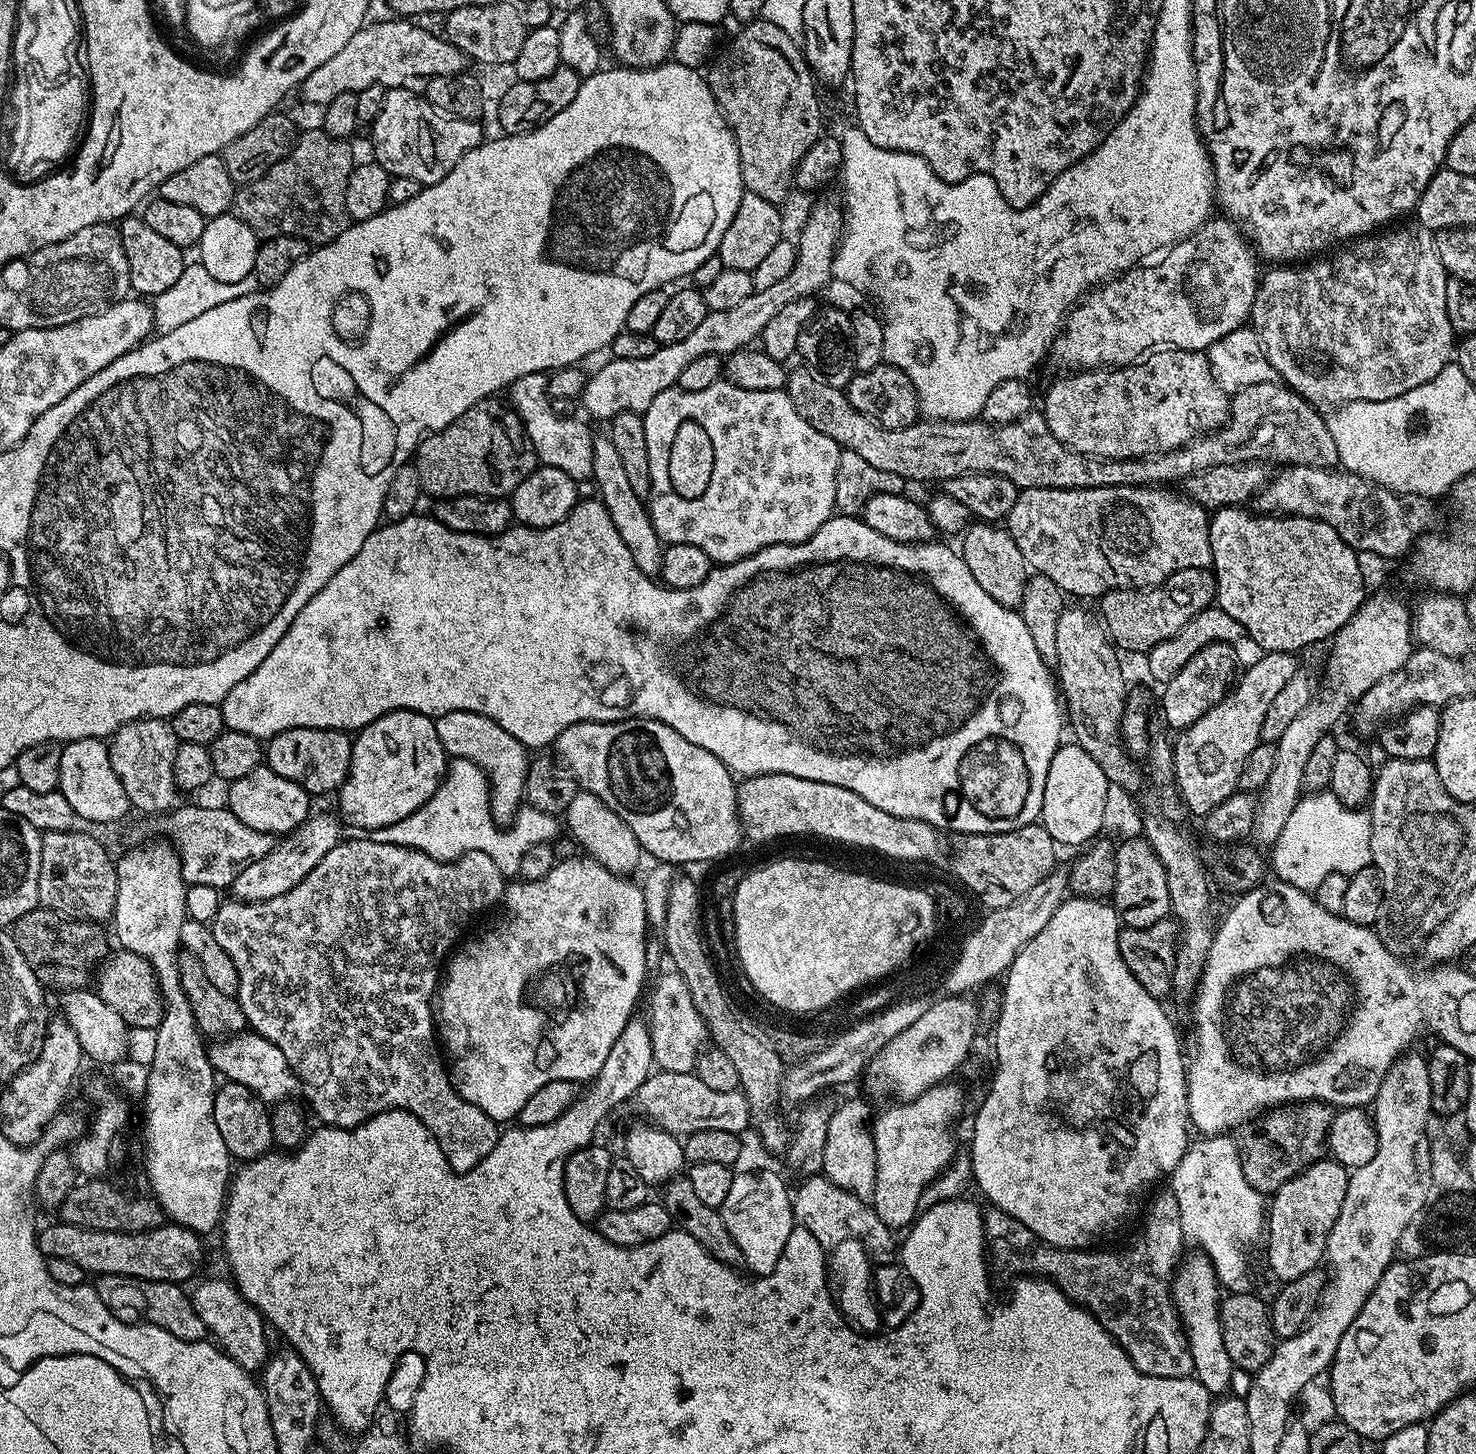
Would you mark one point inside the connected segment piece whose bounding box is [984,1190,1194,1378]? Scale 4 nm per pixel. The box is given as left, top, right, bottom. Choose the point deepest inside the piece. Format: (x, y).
(1129, 1293)

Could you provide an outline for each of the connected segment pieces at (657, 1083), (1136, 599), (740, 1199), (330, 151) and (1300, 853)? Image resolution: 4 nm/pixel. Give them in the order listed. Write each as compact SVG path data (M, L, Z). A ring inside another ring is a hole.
M653 1071L646 1082L638 1086L634 1104L640 1107L644 1115L641 1117L681 1138L698 1130L726 1130L740 1134L750 1124L748 1103L743 1091L710 1090L710 1086L703 1084L692 1072Z
M1208 568L1178 570L1165 583L1154 588L1113 588L1099 597L1099 619L1117 649L1147 654L1158 642L1174 638L1194 614L1213 607L1216 599L1216 574Z
M776 1172L733 1175L726 1202L720 1207L720 1217L726 1222L726 1230L730 1230L730 1238L734 1238L738 1250L742 1250L747 1271L757 1277L769 1276L786 1252L786 1242L790 1242L794 1227L790 1188L784 1185L783 1178Z
M316 126L309 132L301 131L296 138L296 145L282 158L282 162L274 162L262 178L258 178L249 184L239 185L236 189L234 201L234 214L260 240L269 240L279 236L293 236L302 238L310 246L323 246L332 244L342 230L346 230L350 223L350 217L346 210L346 182L350 182L350 174L354 167L352 160L352 148L348 140L339 140L330 134L326 134L323 127Z
M1331 790L1301 795L1300 800L1294 806L1294 814L1290 814L1290 818L1286 818L1286 826L1282 826L1282 834L1278 834L1275 844L1271 845L1270 852L1272 852L1272 860L1270 856L1270 868L1271 871L1272 868L1276 871L1275 879L1279 881L1279 883L1289 884L1309 894L1315 893L1316 887L1318 887L1329 874L1346 874L1350 877L1358 870L1362 870L1372 864L1372 851L1370 850L1370 815L1367 811L1361 810L1360 808L1347 808Z

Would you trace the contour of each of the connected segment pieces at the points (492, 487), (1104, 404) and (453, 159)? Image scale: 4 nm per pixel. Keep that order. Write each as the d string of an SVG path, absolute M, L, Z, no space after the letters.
M500 398L479 400L466 414L462 414L450 426L433 432L420 441L414 453L414 463L418 478L425 493L432 498L445 496L503 496L511 497L512 492L538 467L536 452L524 433L524 423L520 415L512 408L511 403L500 401Z
M1165 347L1163 350L1153 351L1145 355L1143 359L1134 364L1113 367L1111 370L1076 370L1071 374L1060 374L1056 381L1048 388L1044 396L1042 411L1046 418L1046 426L1050 426L1050 434L1058 438L1065 448L1072 448L1084 456L1100 456L1104 460L1125 460L1126 458L1138 458L1139 456L1153 456L1159 452L1173 452L1175 448L1181 448L1183 444L1196 439L1201 434L1215 432L1228 421L1228 410L1230 407L1229 393L1222 391L1214 374L1208 365L1208 357L1204 352L1187 352L1181 348Z
M405 87L385 91L382 110L370 126L372 148L376 151L375 163L388 171L389 176L418 178L421 186L427 186L446 178L454 166L478 143L475 120L459 120L449 116L424 99L423 95L408 91Z

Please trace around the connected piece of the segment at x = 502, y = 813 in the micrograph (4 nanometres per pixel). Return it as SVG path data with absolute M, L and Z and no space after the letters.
M454 710L435 717L435 730L445 755L464 757L474 762L488 776L492 820L501 827L517 819L526 793L530 752L520 740L503 730L492 718L473 711Z

